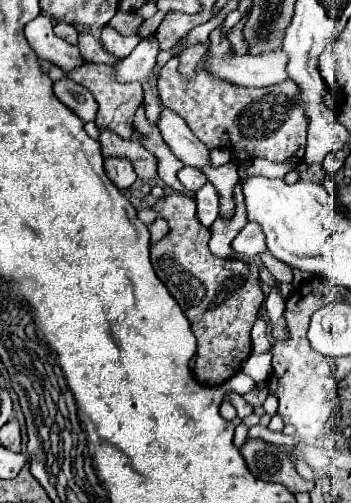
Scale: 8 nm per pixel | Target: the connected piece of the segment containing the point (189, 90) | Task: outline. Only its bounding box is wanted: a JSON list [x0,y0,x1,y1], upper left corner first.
[159,57,309,163]

